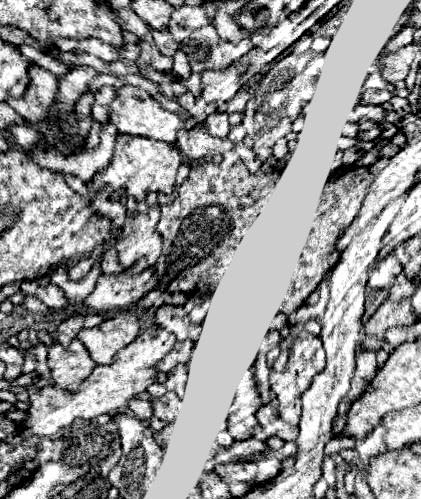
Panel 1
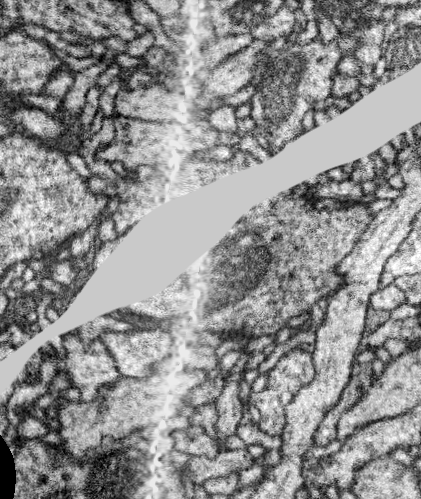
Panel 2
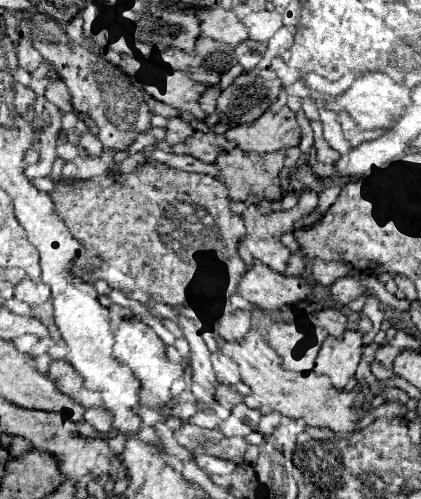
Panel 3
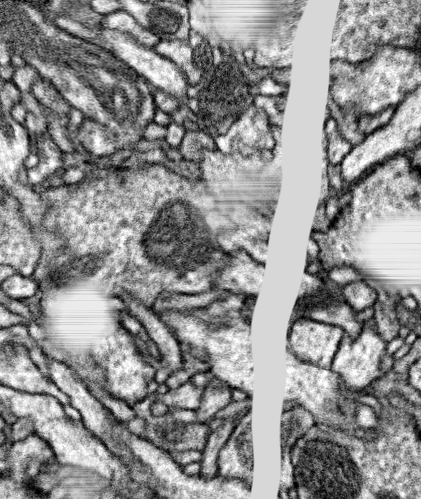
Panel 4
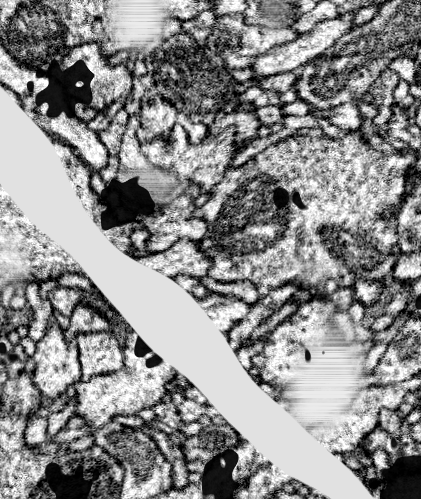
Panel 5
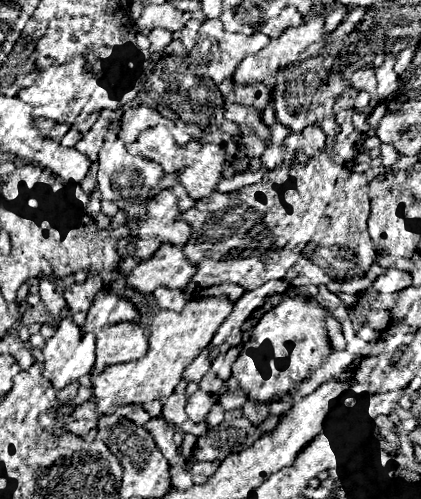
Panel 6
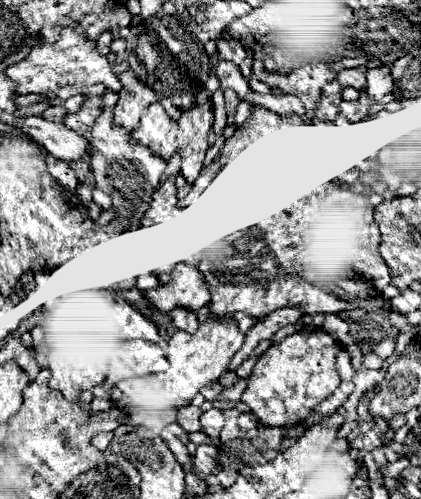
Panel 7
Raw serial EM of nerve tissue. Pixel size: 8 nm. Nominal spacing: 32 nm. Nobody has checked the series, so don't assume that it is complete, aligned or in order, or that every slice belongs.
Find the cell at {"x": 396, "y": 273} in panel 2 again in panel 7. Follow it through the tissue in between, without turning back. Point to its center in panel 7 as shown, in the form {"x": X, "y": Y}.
{"x": 410, "y": 232}

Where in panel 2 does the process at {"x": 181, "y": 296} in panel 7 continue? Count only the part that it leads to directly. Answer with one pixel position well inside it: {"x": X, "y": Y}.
{"x": 162, "y": 303}

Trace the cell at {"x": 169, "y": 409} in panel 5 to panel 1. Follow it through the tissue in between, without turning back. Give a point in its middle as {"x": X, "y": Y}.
{"x": 168, "y": 408}

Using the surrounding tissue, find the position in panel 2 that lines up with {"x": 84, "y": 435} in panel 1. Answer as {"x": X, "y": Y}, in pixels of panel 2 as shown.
{"x": 114, "y": 459}

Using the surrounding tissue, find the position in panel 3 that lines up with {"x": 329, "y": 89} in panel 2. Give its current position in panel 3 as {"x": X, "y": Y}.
{"x": 72, "y": 99}

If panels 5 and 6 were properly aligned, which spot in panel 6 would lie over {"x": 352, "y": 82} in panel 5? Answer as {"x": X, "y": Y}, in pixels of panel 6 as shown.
{"x": 319, "y": 98}

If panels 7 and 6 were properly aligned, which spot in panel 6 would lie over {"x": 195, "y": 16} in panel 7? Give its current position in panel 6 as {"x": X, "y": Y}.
{"x": 206, "y": 53}

